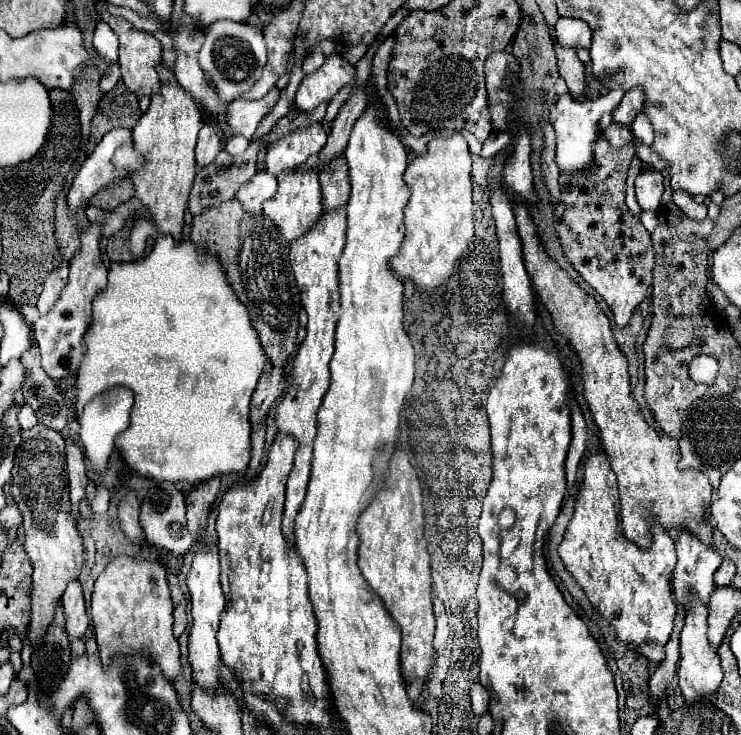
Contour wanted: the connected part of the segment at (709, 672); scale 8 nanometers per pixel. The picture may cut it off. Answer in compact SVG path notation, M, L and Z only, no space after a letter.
M694 594L688 598L686 604L686 624L684 630L680 634L680 670L678 670L678 678L680 678L680 690L682 696L688 702L694 702L696 706L708 706L708 702L704 700L704 694L714 694L722 682L722 666L720 666L720 656L718 652L710 646L708 638L706 638L706 630L708 630L708 608L694 598Z

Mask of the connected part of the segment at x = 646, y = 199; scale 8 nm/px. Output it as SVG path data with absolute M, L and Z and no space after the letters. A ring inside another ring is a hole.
M642 172L636 180L636 200L642 210L658 210L662 198L662 174L660 172Z

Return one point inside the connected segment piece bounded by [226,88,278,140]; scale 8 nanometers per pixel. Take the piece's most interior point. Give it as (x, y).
(243, 117)

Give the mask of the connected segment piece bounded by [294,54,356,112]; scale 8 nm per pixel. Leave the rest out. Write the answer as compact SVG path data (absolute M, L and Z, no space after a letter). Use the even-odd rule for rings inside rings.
M340 54L326 56L324 64L316 72L302 78L294 100L296 106L308 112L314 110L320 102L332 100L334 94L352 80L354 72L356 68L350 66Z

